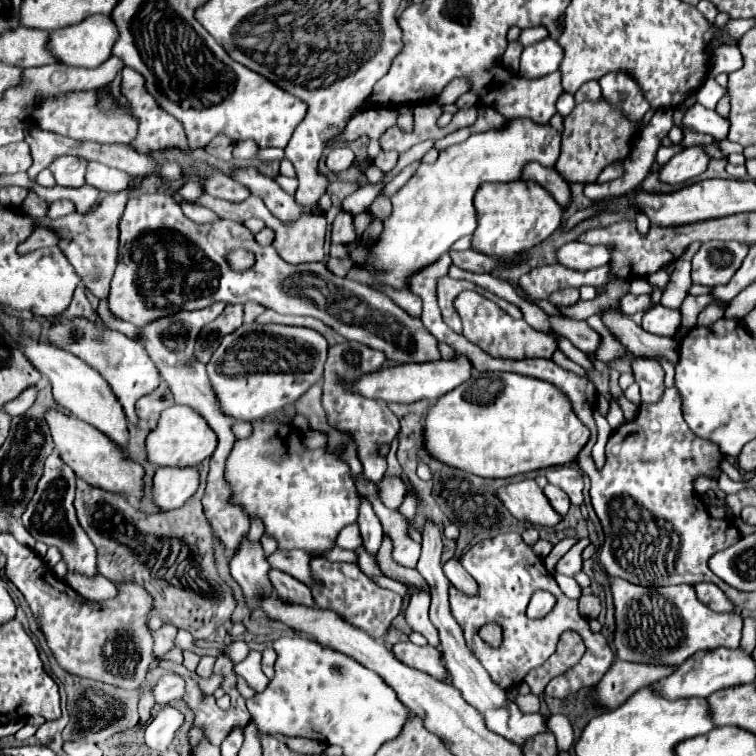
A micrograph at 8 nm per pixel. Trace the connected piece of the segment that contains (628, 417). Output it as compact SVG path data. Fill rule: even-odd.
M625 396L616 398L615 401L622 409L626 422L632 421L636 418L639 413L639 406L628 401Z

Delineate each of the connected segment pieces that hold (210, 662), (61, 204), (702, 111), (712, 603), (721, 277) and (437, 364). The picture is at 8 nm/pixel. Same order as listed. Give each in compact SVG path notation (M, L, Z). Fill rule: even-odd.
M204 655L204 657L200 659L200 663L198 663L196 673L198 673L198 675L202 675L202 677L210 677L210 675L212 675L212 667L214 667L214 663L216 663L216 659L214 659L214 657Z
M60 199L60 201L52 201L48 203L48 211L46 211L46 217L50 219L58 219L62 215L68 215L74 211L74 203L72 201L66 201L66 199Z
M696 103L694 107L690 107L682 119L682 129L684 131L698 131L698 133L710 133L716 137L716 141L726 139L728 135L728 127L730 121L720 117L716 111L710 111L706 107L702 107L700 103Z
M698 583L694 585L698 599L708 605L712 611L732 611L734 605L728 601L728 597L714 585L714 583Z
M708 241L692 259L692 283L696 285L724 285L742 265L748 245L738 241Z
M456 355L454 359L438 359L430 363L402 363L394 367L380 369L376 373L362 375L356 383L356 389L360 395L370 399L382 399L386 403L414 403L420 399L436 401L438 397L446 395L448 391L456 389L464 381L468 381L472 375L472 363L464 355Z

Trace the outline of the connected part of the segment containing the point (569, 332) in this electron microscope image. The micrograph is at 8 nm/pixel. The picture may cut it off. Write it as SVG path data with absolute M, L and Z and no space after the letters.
M550 317L550 327L554 333L570 339L580 351L584 353L594 353L598 343L600 343L600 337L596 331L592 331L588 327L586 321L574 321L574 319L564 319L564 317Z

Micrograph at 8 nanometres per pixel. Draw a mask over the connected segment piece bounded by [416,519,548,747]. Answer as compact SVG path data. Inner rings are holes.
M426 519L426 525L422 529L422 555L420 555L420 561L416 565L416 571L428 581L430 585L430 595L432 595L432 605L430 605L430 621L438 627L438 633L440 633L440 641L442 641L442 653L444 653L444 663L452 675L452 687L456 687L462 697L466 699L466 703L470 703L472 707L476 707L484 721L486 721L486 727L494 733L498 733L500 737L516 743L518 747L524 747L530 739L534 739L536 735L540 733L546 733L548 727L546 727L546 721L540 713L532 713L532 715L524 715L514 701L508 699L506 695L506 689L498 687L498 683L494 683L488 675L488 671L482 667L482 663L474 657L474 653L466 647L466 641L462 637L462 629L458 627L458 623L452 619L450 615L450 607L448 607L448 587L450 583L460 589L462 593L466 595L476 595L478 591L478 585L476 581L466 573L466 569L462 569L460 561L456 557L448 559L444 565L440 563L440 553L442 553L442 533L440 529L436 527L434 521Z

